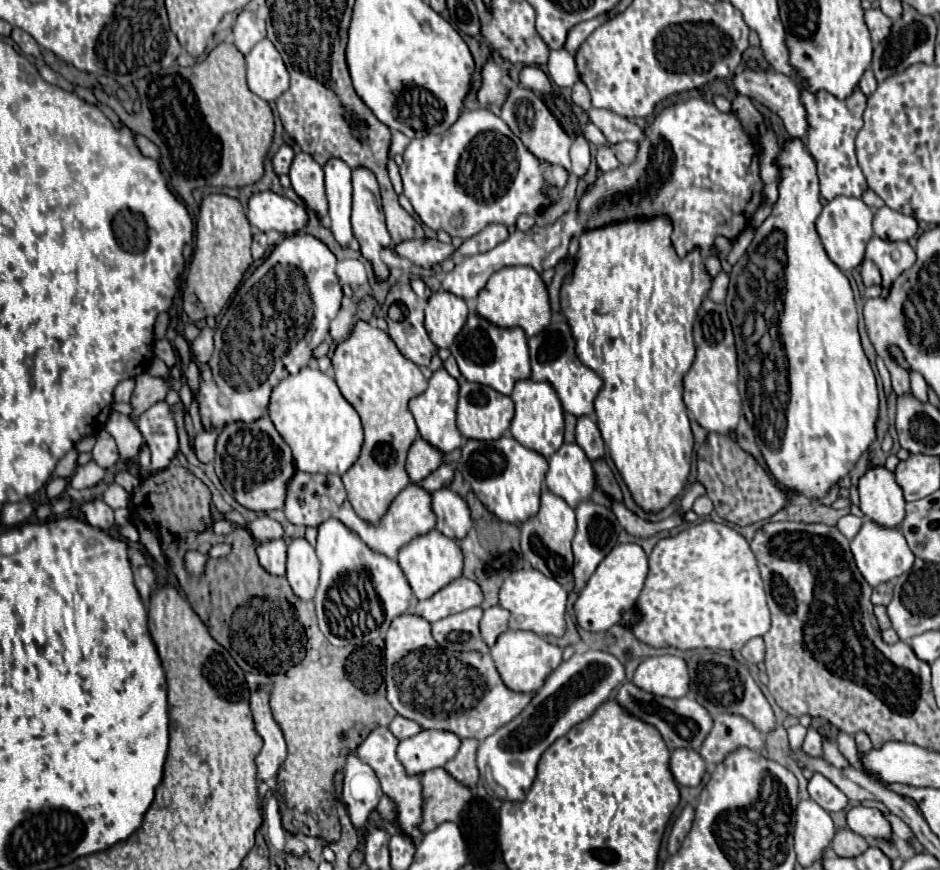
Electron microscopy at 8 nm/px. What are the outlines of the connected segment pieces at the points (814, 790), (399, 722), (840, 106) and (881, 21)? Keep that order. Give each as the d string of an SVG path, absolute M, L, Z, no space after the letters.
M814 774L812 780L808 782L808 794L826 812L840 812L848 806L848 798L844 796L844 792L820 774Z
M396 716L392 722L390 722L390 732L398 738L398 740L404 740L404 738L410 738L410 736L414 736L414 734L418 734L422 728L416 724L416 722L412 722L412 720L408 720L408 718L402 718L402 716Z
M806 88L800 90L802 102L808 112L808 152L816 160L818 166L818 180L820 180L820 194L826 200L834 196L856 196L860 198L866 190L866 178L856 160L856 134L862 128L862 112L866 108L866 96L856 88L856 92L848 100L838 100L836 96L820 90L816 96L810 94Z
M874 8L866 10L864 20L866 20L866 26L872 34L872 42L882 42L890 34L892 20L888 16L884 16L882 10L874 10Z

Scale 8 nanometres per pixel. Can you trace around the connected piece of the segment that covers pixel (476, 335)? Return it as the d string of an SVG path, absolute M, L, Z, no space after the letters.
M474 312L468 316L466 326L456 336L454 344L450 346L450 352L456 358L460 372L466 380L490 386L504 396L512 394L512 388L518 380L530 378L530 360L528 360L528 344L524 330L492 326Z

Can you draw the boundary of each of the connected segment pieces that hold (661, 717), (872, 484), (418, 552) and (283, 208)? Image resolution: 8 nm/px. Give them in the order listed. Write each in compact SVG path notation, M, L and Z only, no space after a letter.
M626 682L626 684L622 684L622 686L614 692L612 698L614 698L630 716L636 716L636 718L640 718L642 722L654 726L654 728L662 734L662 738L664 738L664 742L666 742L666 746L668 746L670 752L676 750L676 748L692 748L692 750L698 750L698 748L702 746L706 734L708 734L710 728L712 728L712 718L710 718L708 710L702 708L696 700L692 700L692 698L688 698L688 696L676 698L676 700L672 700L672 698L662 698L662 696L654 696L654 694L650 694L650 692L644 692L642 688L636 688L632 682Z
M870 468L858 482L860 510L884 528L898 528L904 520L902 490L886 468Z
M430 530L428 534L418 536L410 544L400 548L398 564L418 600L430 598L440 588L444 588L446 584L450 584L452 580L462 576L462 552L460 552L458 544L452 538L446 538L438 530Z
M272 190L252 194L246 216L252 228L258 228L260 232L276 230L280 234L294 234L308 222L308 214L302 206Z

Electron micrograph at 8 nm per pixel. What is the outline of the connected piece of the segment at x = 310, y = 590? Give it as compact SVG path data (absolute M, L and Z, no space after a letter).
M294 538L288 544L286 578L298 598L312 600L318 586L318 558L304 538Z

